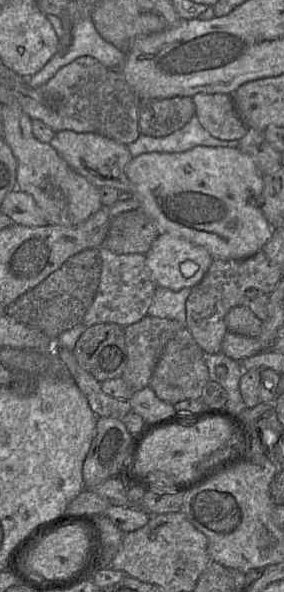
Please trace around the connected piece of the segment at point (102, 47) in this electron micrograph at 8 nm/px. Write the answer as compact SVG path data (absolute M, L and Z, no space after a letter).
M89 16L73 26L72 40L67 49L58 51L38 73L22 78L30 87L42 86L61 67L82 56L90 56L110 69L119 69L125 60L126 52L103 39Z

